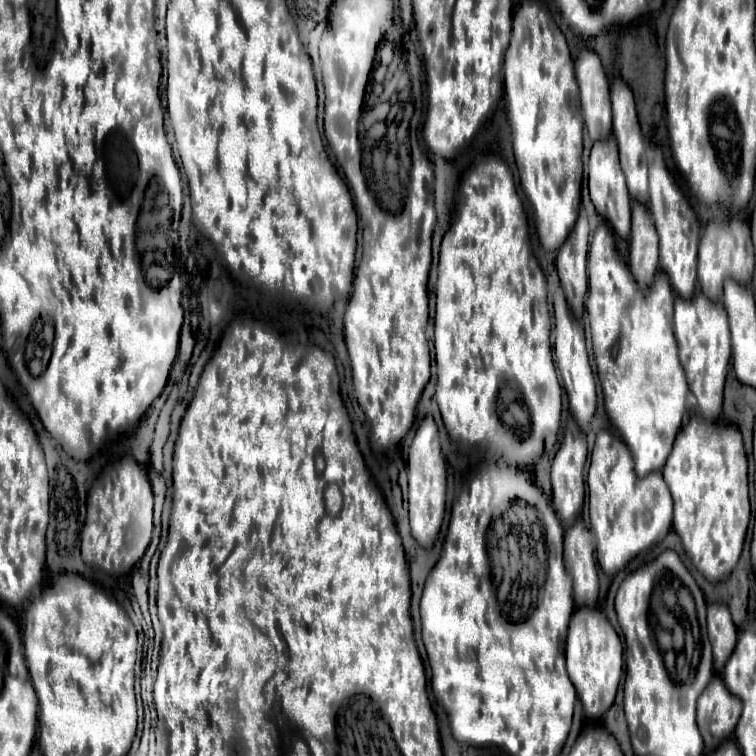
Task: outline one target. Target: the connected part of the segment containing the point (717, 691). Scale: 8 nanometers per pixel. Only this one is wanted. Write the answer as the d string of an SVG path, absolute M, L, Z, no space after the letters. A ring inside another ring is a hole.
M714 676L708 688L698 698L696 722L706 744L706 752L716 750L716 744L730 740L740 718L740 700L724 688L720 676Z

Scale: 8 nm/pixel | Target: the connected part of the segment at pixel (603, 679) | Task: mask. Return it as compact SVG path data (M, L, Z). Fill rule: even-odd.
M578 608L572 614L566 640L566 668L588 720L602 720L614 702L622 676L622 644L608 618L596 608Z

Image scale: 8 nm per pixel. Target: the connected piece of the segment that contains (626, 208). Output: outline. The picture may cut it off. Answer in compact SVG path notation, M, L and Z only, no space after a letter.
M612 136L608 140L594 142L592 152L590 152L590 160L588 160L588 176L590 176L588 186L590 186L592 204L596 206L598 214L610 222L614 234L620 236L622 240L626 240L630 236L630 196L628 196L624 172L620 168L616 140Z

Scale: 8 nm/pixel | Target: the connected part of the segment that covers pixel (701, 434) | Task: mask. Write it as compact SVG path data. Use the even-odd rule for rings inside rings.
M692 416L688 424L676 436L674 448L664 464L662 476L674 498L674 524L672 524L674 528L672 530L680 536L682 546L686 554L690 556L692 564L708 582L726 580L740 560L746 528L750 520L748 460L746 460L740 432L732 426L722 426L722 424L706 422L700 416Z

